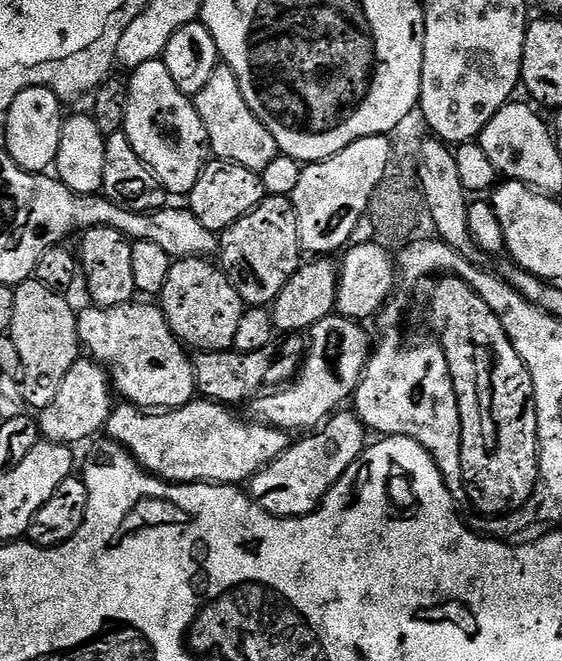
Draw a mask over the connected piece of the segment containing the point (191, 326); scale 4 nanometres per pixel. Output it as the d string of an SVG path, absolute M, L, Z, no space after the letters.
M208 258L175 261L170 274L166 274L166 286L160 292L158 304L164 309L164 317L168 319L168 325L172 327L172 333L177 340L187 345L189 349L201 352L222 352L231 349L234 334L238 334L238 322L246 310L238 290L234 290L234 286L223 271Z

